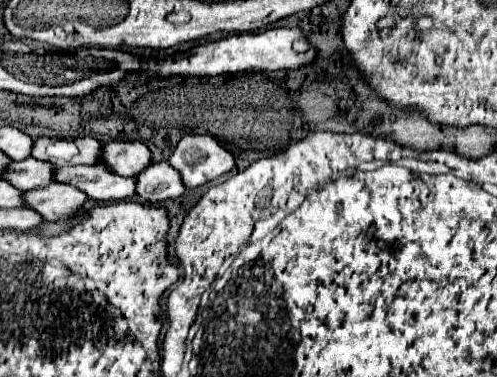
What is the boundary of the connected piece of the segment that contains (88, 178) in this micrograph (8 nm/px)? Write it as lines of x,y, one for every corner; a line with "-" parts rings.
105,163
57,167
57,181
79,187
95,201
115,201
135,195
137,179
113,173

